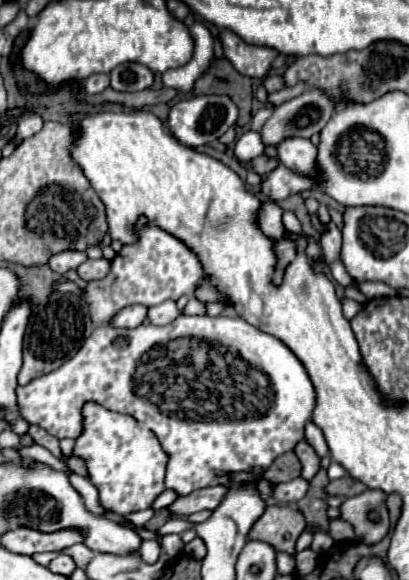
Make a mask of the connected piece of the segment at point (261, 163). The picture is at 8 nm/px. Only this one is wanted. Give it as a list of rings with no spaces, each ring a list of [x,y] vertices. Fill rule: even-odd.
[[[260,155],[260,157],[252,159],[250,163],[252,163],[252,169],[254,169],[258,175],[268,175],[268,173],[272,173],[272,169],[276,169],[276,167],[280,165],[278,159],[272,159],[272,157],[268,157],[268,155]]]

